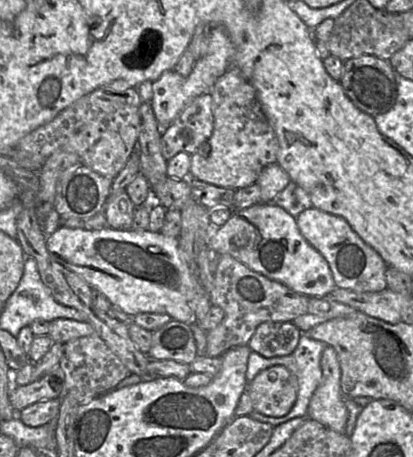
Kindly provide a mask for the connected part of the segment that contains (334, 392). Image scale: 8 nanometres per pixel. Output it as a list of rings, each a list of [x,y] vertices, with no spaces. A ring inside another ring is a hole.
[[[327,345],[325,347],[321,355],[320,363],[323,375],[319,386],[312,395],[307,415],[334,431],[344,433],[348,419],[348,410],[345,405],[346,398],[341,388],[341,368],[338,355],[333,346]]]

